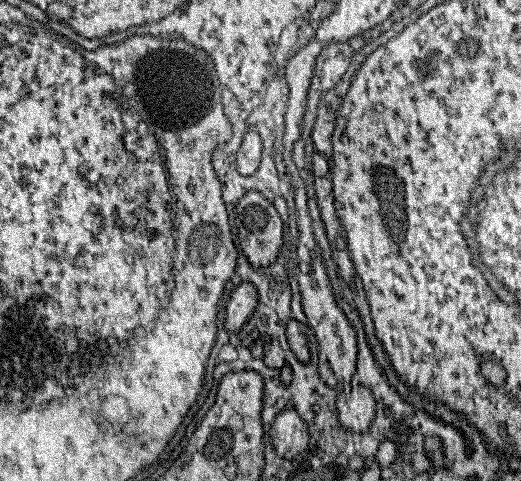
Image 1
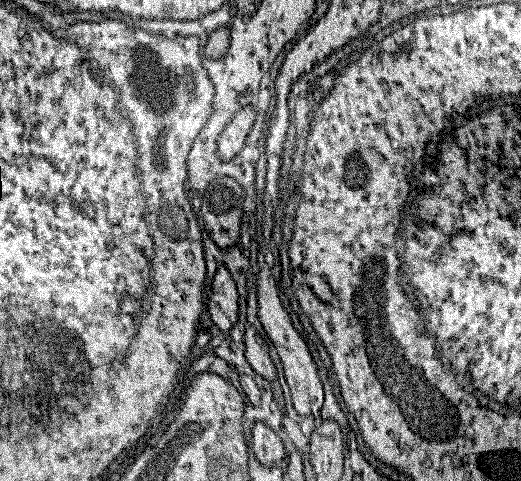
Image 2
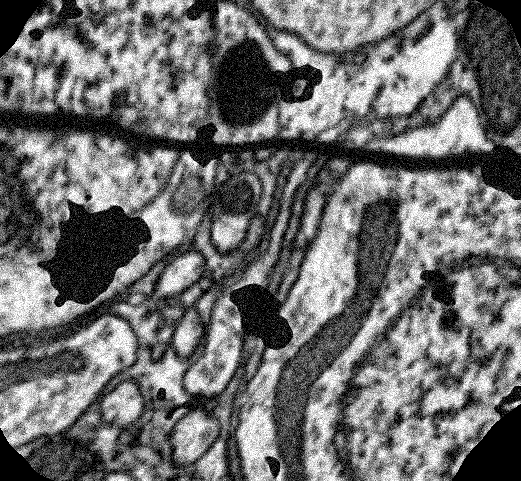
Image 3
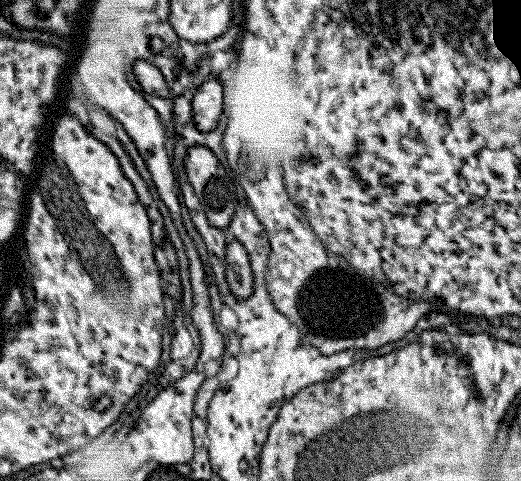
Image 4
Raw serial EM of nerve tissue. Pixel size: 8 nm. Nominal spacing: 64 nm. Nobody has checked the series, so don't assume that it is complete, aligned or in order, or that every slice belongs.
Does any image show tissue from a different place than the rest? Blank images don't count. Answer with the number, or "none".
none

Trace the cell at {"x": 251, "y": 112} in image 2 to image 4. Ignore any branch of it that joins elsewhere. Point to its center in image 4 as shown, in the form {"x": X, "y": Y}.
{"x": 238, "y": 277}

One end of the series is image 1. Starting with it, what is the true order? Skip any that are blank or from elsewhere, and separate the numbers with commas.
1, 4, 3, 2

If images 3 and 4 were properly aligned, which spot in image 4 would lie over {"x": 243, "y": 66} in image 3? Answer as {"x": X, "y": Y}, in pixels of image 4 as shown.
{"x": 357, "y": 313}

